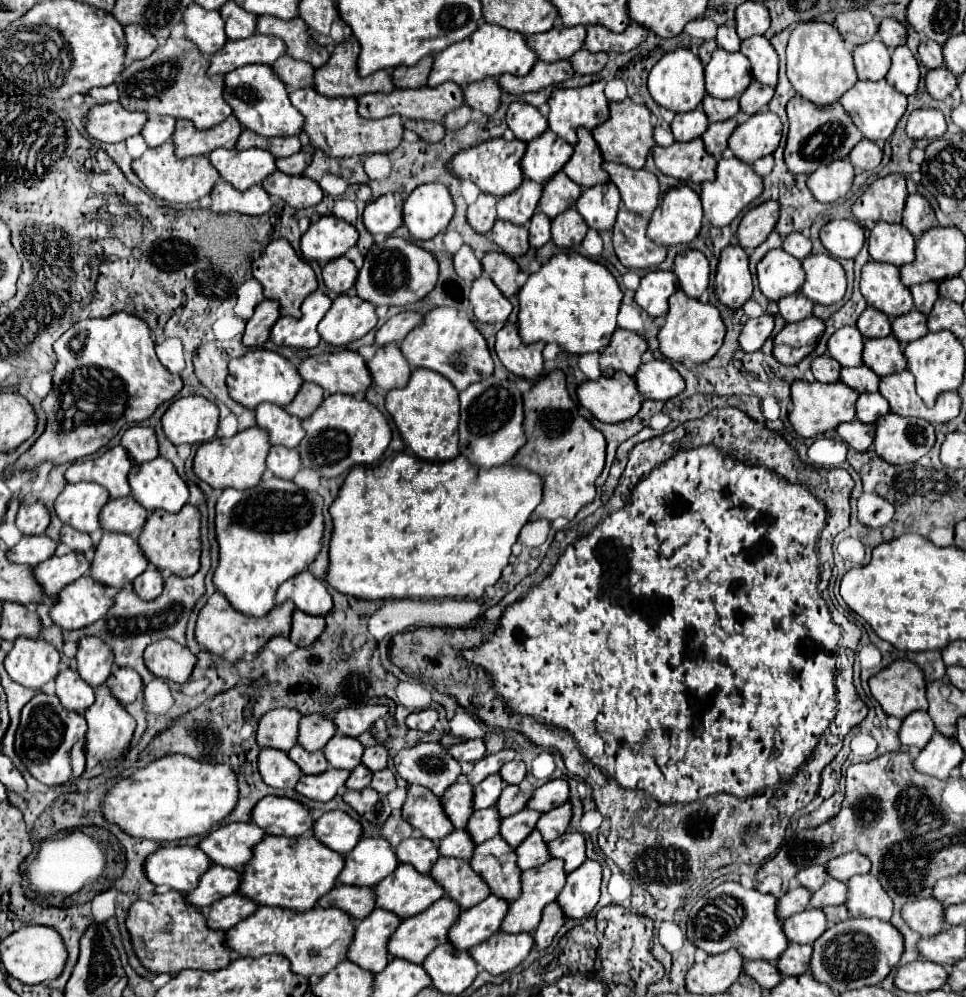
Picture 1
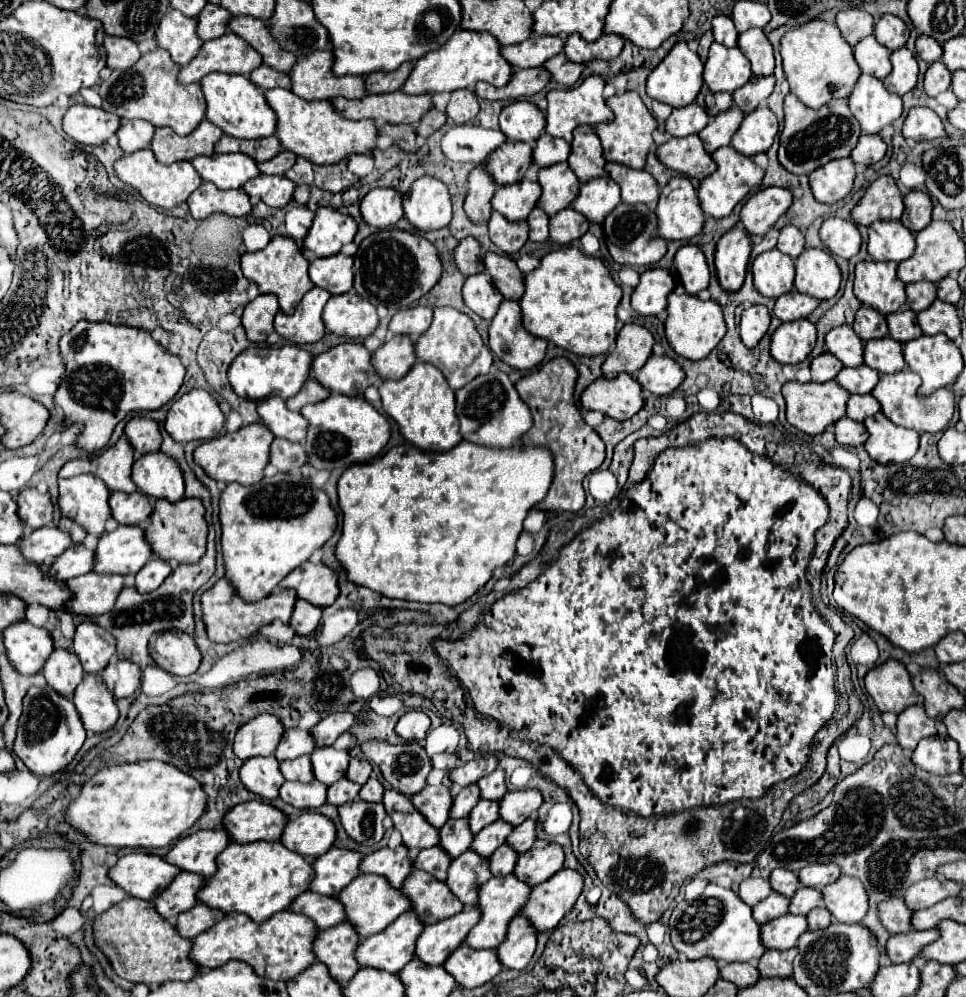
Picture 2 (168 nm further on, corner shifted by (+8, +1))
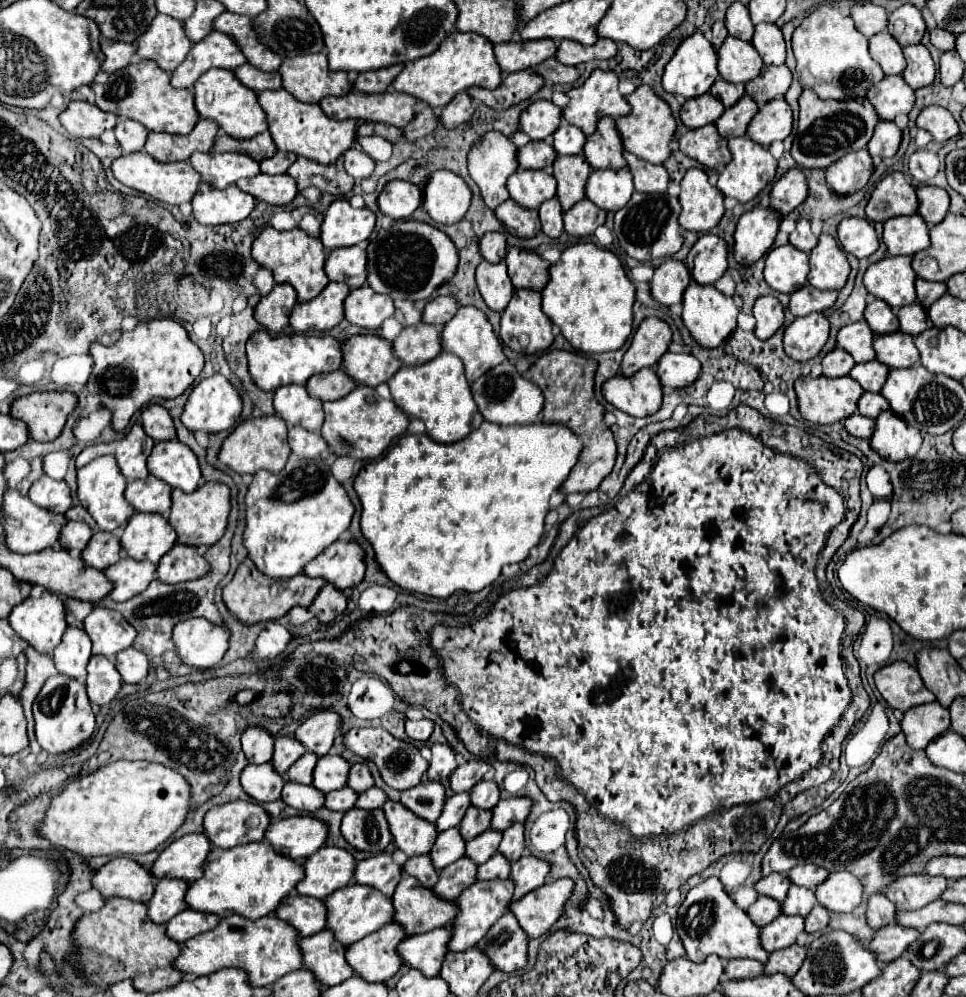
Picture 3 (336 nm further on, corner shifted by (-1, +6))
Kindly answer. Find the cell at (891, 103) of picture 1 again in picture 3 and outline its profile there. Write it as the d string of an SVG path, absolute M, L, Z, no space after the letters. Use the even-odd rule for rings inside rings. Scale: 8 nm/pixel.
M889 75L867 91L867 99L877 111L879 119L893 121L897 115L907 115L913 109L915 91L903 81L901 75Z

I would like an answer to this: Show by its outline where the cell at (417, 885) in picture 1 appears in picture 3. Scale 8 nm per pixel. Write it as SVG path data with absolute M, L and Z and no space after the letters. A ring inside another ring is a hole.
M351 883L347 887L337 889L335 893L331 893L325 899L327 905L327 927L335 933L335 937L343 943L343 945L351 945L363 937L367 937L369 933L381 929L385 923L393 921L393 901L389 897L381 897L381 893L377 893L377 889L369 889L365 885L357 885Z

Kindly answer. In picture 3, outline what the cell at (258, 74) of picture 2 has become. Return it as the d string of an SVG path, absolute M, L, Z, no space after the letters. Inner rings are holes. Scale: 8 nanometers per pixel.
M241 65L235 75L253 91L265 91L265 89L281 89L283 87L283 81L281 81L281 75L277 71L273 73L265 73L261 69L253 69L253 65Z

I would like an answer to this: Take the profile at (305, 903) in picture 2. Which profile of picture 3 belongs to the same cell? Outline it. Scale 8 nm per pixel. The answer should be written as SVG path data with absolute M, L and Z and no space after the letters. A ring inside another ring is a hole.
M285 897L277 907L277 917L289 921L301 937L309 937L321 929L325 929L325 905L321 901L313 901L313 897Z

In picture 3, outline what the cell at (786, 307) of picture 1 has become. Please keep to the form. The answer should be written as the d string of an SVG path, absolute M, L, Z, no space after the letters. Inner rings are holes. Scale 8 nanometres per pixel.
M807 283L791 295L789 311L795 317L805 317L813 311L823 313L825 309L829 309L835 303L835 299L837 299L837 291L821 291L821 289L815 289L813 285Z

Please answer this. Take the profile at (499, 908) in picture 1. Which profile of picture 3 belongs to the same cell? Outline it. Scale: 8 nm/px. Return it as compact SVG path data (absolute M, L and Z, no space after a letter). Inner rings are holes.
M439 927L401 941L399 953L403 963L423 971L427 977L439 975L441 961L445 959L445 953L449 953L449 937L453 937L453 927Z

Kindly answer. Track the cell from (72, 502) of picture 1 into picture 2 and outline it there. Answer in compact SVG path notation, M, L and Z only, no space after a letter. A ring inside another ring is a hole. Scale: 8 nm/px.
M80 474L74 478L60 478L60 510L64 516L78 522L88 534L102 536L104 524L108 518L112 518L110 506L108 506L108 486L92 476L92 474Z

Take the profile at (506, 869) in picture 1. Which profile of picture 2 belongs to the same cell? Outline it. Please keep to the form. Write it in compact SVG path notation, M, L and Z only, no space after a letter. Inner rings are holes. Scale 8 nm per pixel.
M466 850L450 862L446 886L464 906L476 906L476 886L488 882L488 878L492 878L492 874L488 874L488 858L480 858L472 854L472 850Z

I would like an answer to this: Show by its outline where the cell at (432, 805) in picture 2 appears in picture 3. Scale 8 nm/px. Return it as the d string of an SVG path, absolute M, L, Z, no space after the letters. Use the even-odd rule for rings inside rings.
M423 781L413 789L407 789L401 793L401 803L411 809L415 815L423 817L425 821L437 821L441 815L441 809L445 805L445 787L439 781ZM421 807L425 809L419 809Z

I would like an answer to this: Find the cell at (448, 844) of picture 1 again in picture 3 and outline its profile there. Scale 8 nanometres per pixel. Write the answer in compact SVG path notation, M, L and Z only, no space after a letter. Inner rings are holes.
M421 855L421 857L409 857L407 863L403 865L403 871L417 877L421 885L425 887L433 887L437 883L439 871L435 869L433 861L429 861L429 855Z

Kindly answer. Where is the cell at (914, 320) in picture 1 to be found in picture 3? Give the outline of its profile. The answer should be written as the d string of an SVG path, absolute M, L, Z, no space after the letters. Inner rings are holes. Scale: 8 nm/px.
M911 303L911 305L901 307L897 317L899 317L899 323L901 323L901 331L905 331L913 337L931 327L931 321L927 317L925 307L921 307L919 303Z

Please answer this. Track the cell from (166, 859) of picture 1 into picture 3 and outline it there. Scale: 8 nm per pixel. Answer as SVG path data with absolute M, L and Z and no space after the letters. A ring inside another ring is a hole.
M127 857L111 859L107 865L97 869L93 877L93 887L103 897L127 897L143 903L153 897L155 883L157 877L151 869Z

